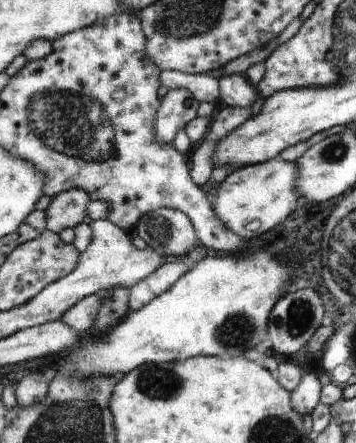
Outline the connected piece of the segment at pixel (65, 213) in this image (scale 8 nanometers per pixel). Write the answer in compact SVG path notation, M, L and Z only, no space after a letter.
M72 189L60 193L53 198L46 210L48 213L49 229L62 234L68 228L75 229L79 224L89 220L88 206L92 196L84 190Z

